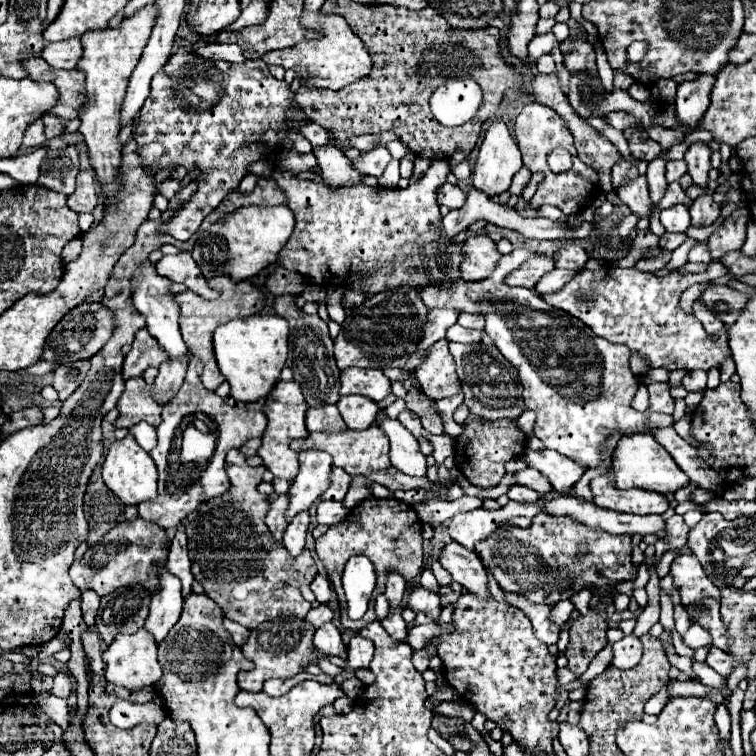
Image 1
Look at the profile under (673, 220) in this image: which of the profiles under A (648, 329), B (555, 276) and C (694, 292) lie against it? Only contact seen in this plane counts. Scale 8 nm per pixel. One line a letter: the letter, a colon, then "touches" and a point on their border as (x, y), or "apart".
A: apart
B: apart
C: apart

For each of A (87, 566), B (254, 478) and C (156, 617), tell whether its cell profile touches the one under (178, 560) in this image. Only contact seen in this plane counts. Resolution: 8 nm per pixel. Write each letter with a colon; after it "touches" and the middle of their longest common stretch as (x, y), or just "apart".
A: touches (168, 554)
B: touches (187, 550)
C: touches (177, 577)

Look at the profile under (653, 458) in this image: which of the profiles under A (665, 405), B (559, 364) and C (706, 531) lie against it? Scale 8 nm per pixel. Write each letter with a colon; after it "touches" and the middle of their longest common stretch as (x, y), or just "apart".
A: apart
B: touches (636, 432)
C: apart

